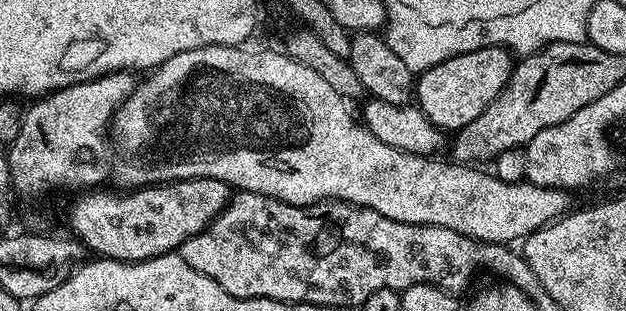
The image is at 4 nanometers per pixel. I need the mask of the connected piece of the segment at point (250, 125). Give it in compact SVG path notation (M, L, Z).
M212 44L206 48L196 48L187 50L183 54L175 54L175 58L152 69L148 76L150 77L143 84L138 83L134 87L132 95L121 104L115 113L115 132L118 132L121 138L121 148L125 151L127 159L137 160L125 168L126 174L134 180L132 183L137 186L163 184L171 180L190 180L191 178L219 178L224 184L229 185L230 189L258 192L288 204L314 204L316 200L346 200L347 203L357 204L360 208L373 208L379 214L395 222L439 226L447 230L455 230L459 234L485 244L509 244L517 239L520 241L530 232L538 232L540 228L566 215L570 207L568 206L569 200L565 197L568 195L560 189L540 188L528 182L508 184L477 166L464 166L450 162L448 159L445 161L437 160L441 158L417 156L413 152L401 152L397 148L387 146L387 142L379 142L379 138L375 138L375 134L371 134L371 130L366 128L358 117L357 120L353 117L353 112L349 109L350 101L346 97L335 94L332 86L324 78L319 78L315 70L307 70L307 66L295 62L281 50L252 52L249 46Z

